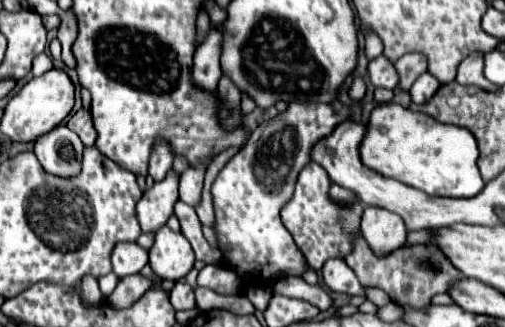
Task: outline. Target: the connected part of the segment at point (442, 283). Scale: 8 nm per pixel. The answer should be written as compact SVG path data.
M359 235L355 239L353 253L345 261L353 269L353 273L357 275L361 285L379 287L391 297L391 301L409 305L413 309L429 307L431 297L437 293L447 293L449 287L453 285L453 281L457 281L457 277L459 277L459 271L451 265L451 261L433 243L401 247L401 249L393 251L389 257L377 257L377 255L373 255L373 251L365 243L365 239Z

